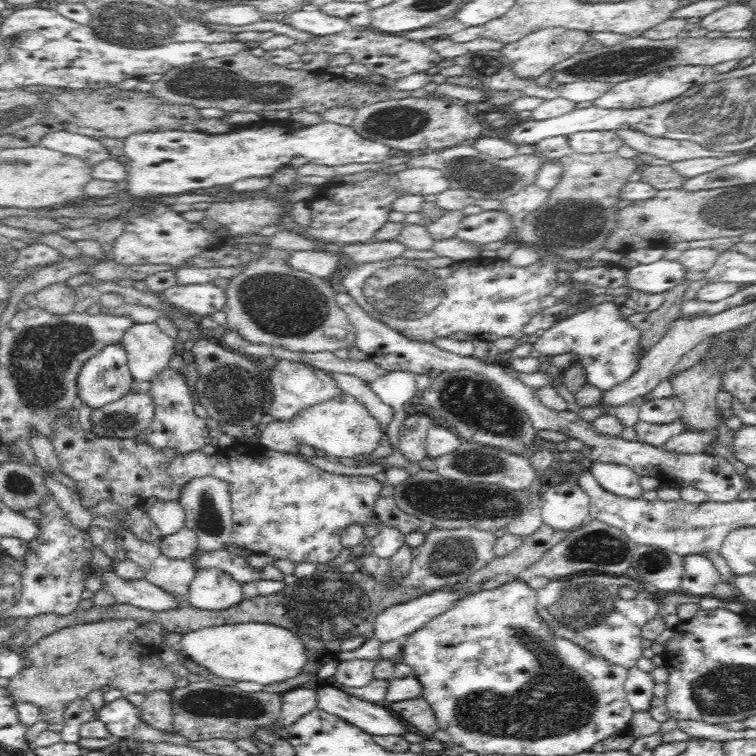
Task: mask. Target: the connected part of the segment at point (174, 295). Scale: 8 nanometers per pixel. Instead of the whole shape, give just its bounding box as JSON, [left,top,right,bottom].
[160,282,226,318]

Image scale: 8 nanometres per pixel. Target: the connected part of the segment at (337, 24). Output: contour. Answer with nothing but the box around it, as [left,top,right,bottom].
[283,9,348,37]

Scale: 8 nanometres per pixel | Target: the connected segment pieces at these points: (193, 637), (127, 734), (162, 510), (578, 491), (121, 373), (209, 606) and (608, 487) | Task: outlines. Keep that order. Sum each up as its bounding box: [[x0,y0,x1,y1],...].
[[177,623,307,686],[97,696,141,740],[149,499,185,539],[540,482,590,532],[76,342,132,409],[189,568,242,611],[590,462,643,499]]

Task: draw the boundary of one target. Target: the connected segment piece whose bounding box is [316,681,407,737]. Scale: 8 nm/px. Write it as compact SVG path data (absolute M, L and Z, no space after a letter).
M332 681L320 683L316 689L316 706L332 715L336 715L347 723L354 724L362 731L378 736L402 736L407 730L404 729L402 722L398 721L389 709L380 707L380 704L372 704L364 700L360 700L342 690L342 687L337 687Z

